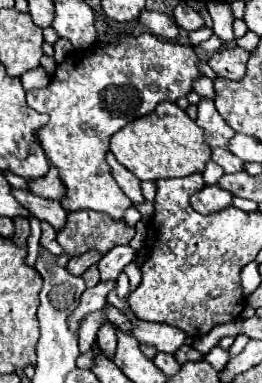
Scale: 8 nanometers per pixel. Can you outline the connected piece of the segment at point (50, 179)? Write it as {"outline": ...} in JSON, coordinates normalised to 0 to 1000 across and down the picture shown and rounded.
{"outline":[[[198,439],[168,465],[130,465],[130,470],[99,465],[99,475],[107,475],[107,491],[145,512],[168,512],[191,522],[229,522],[244,512],[244,480],[229,480],[214,439]]]}

